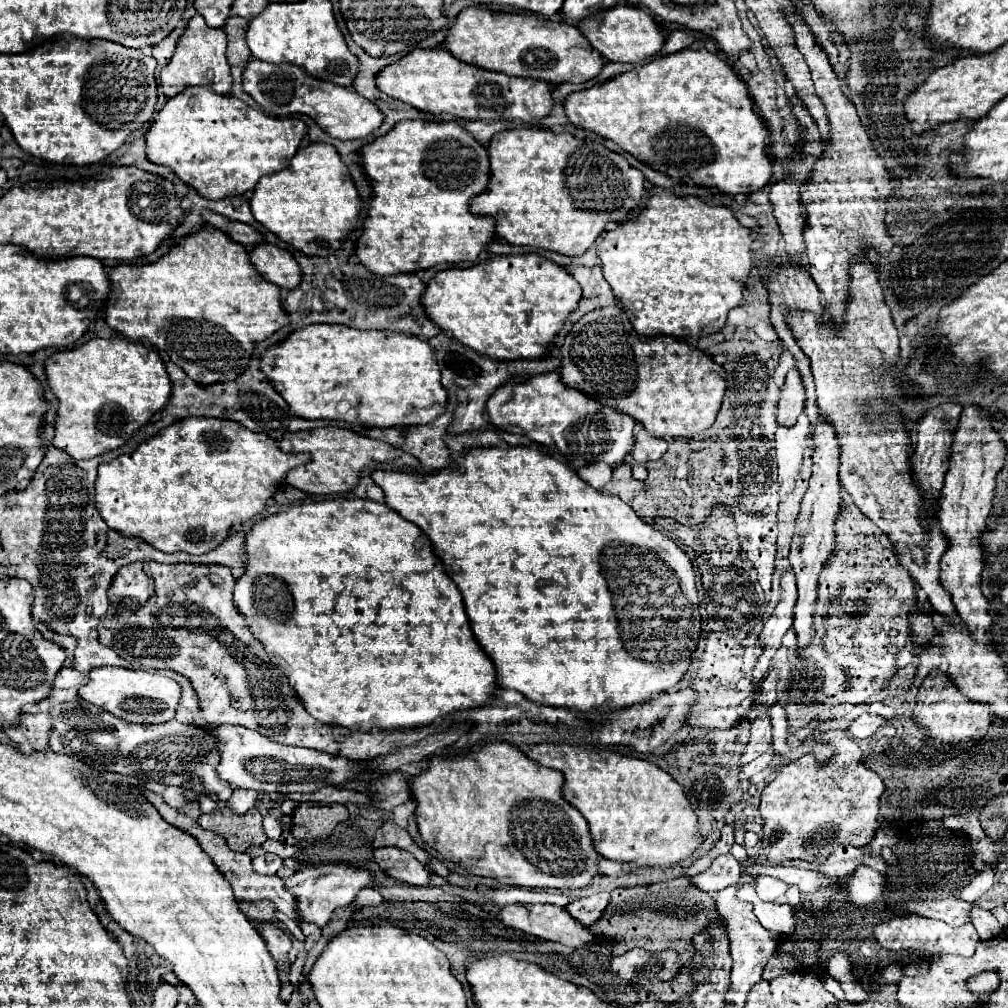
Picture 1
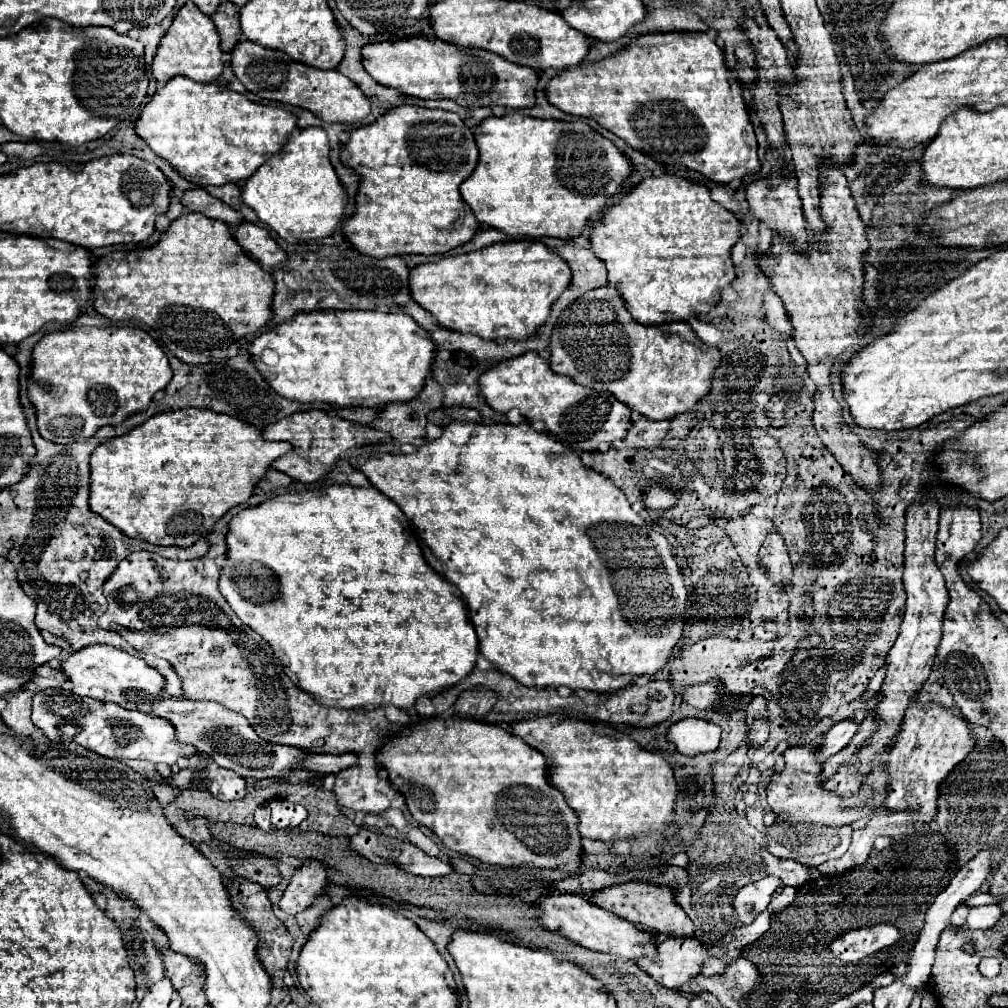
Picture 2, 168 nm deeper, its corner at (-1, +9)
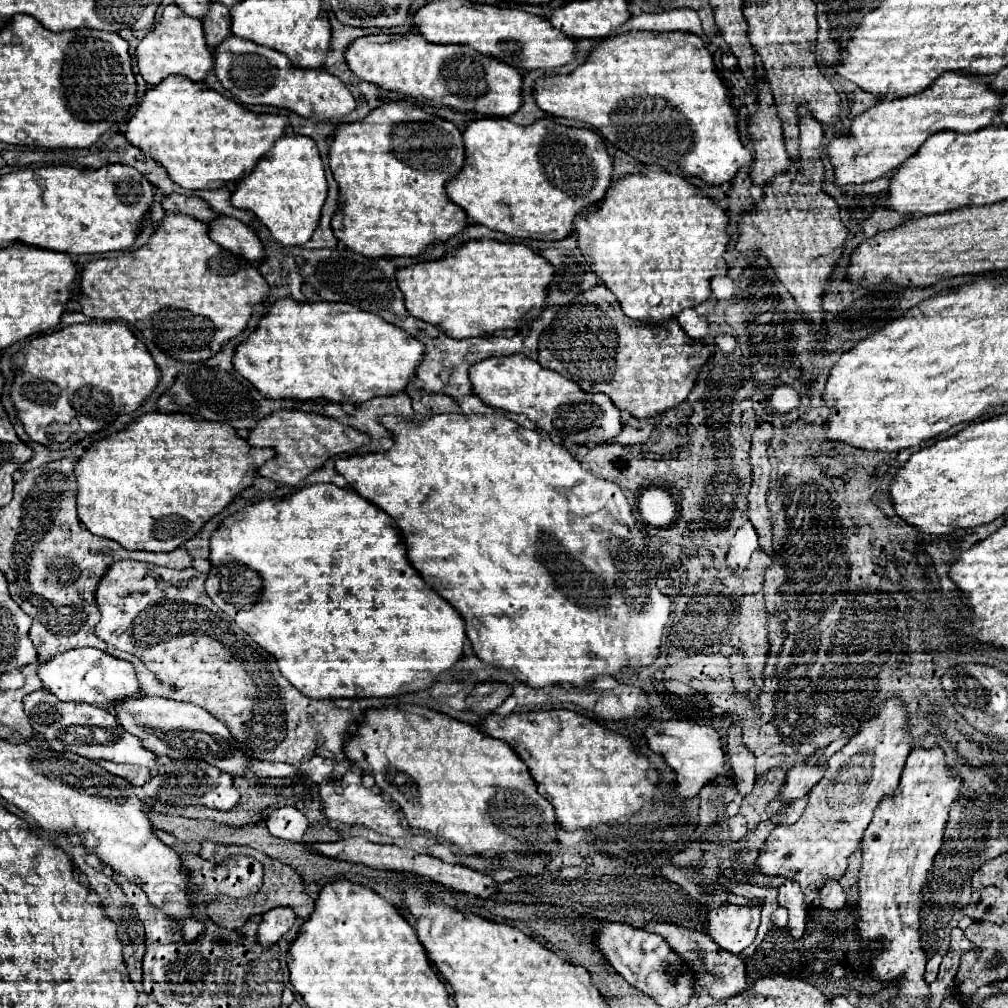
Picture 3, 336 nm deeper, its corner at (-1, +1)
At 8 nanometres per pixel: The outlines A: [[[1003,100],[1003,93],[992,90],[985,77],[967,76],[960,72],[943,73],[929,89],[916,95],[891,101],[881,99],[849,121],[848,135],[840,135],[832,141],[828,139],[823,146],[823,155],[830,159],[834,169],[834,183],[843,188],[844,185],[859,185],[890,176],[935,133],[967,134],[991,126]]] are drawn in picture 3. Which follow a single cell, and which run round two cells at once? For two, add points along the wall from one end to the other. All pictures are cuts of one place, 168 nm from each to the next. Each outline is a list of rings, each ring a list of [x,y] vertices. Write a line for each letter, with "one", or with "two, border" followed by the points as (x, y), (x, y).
A: one

